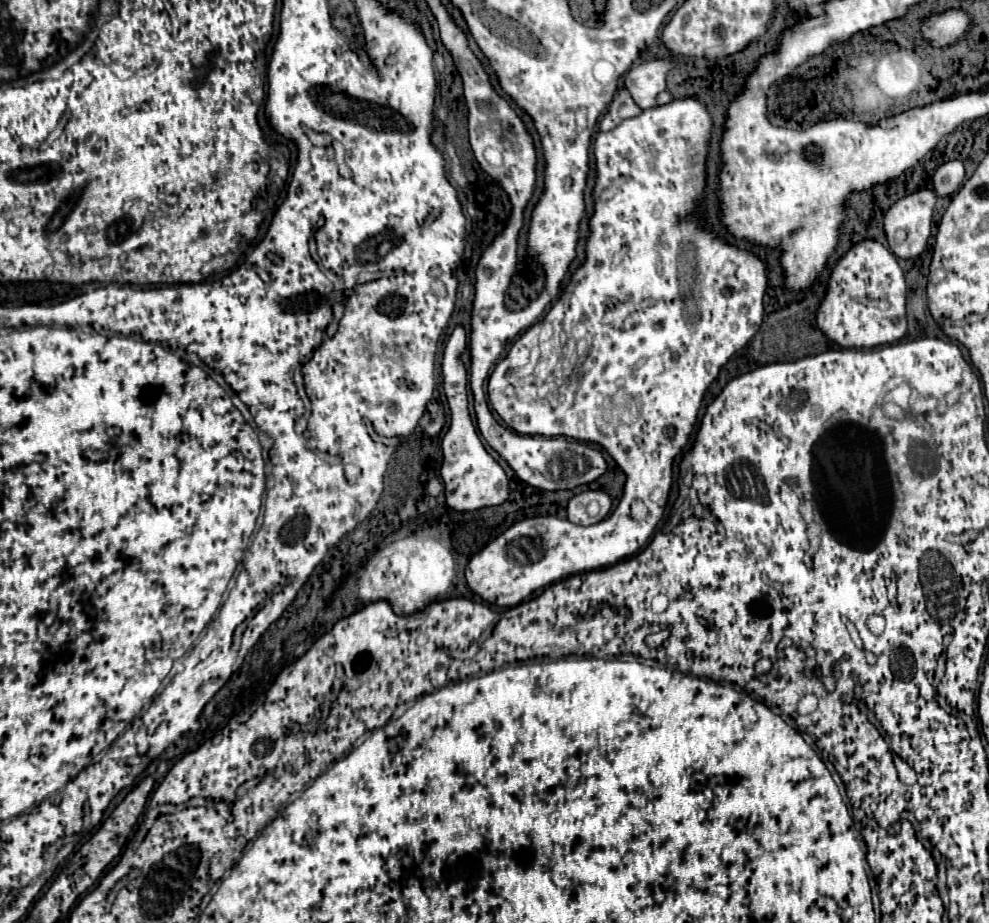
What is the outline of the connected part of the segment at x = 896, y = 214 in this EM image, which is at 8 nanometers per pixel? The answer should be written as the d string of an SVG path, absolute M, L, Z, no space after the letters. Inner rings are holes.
M922 188L903 196L886 212L883 221L885 229L887 227L895 229L891 230L891 234L887 234L887 242L893 254L908 260L919 257L927 249L927 238L931 236L931 214L933 214L936 201L937 196L933 194L932 189Z

